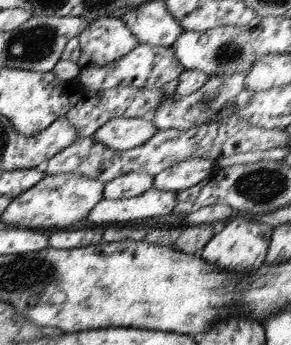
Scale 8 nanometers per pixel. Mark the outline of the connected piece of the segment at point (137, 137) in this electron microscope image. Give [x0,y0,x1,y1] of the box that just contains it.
[90,117,155,151]

